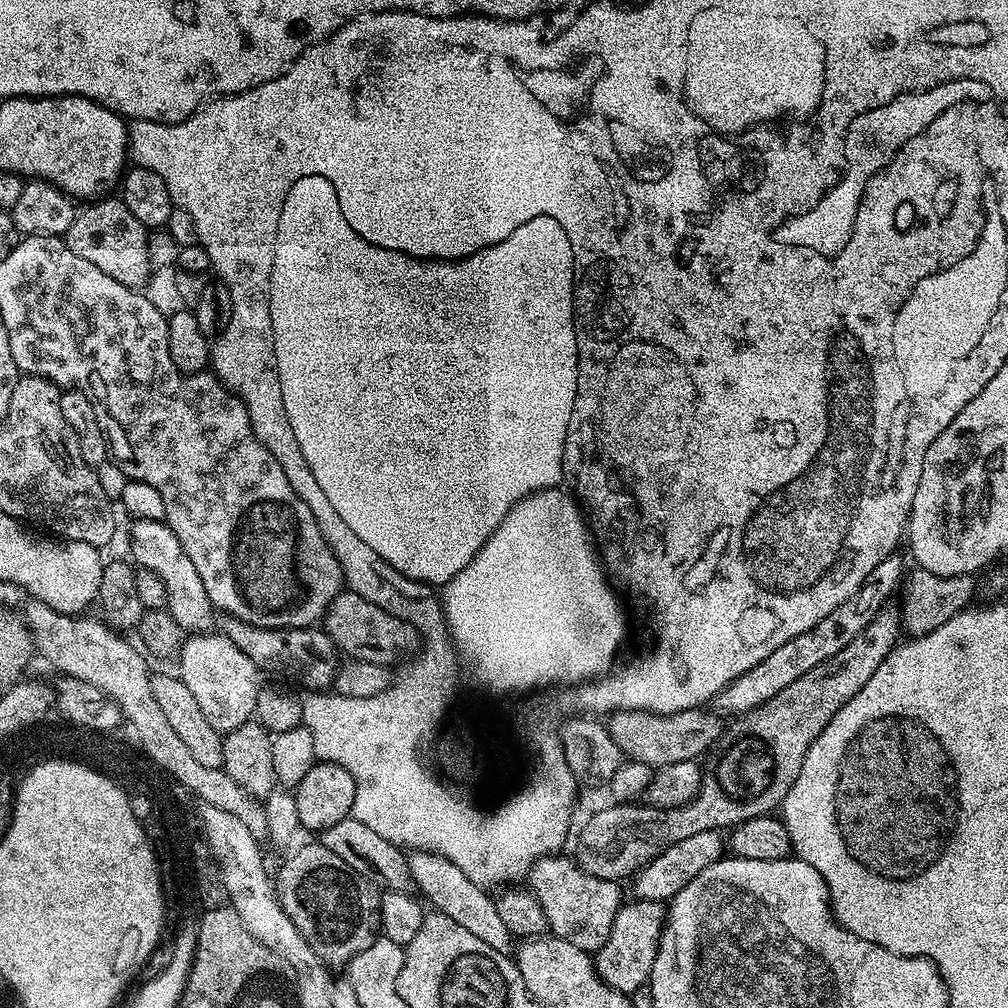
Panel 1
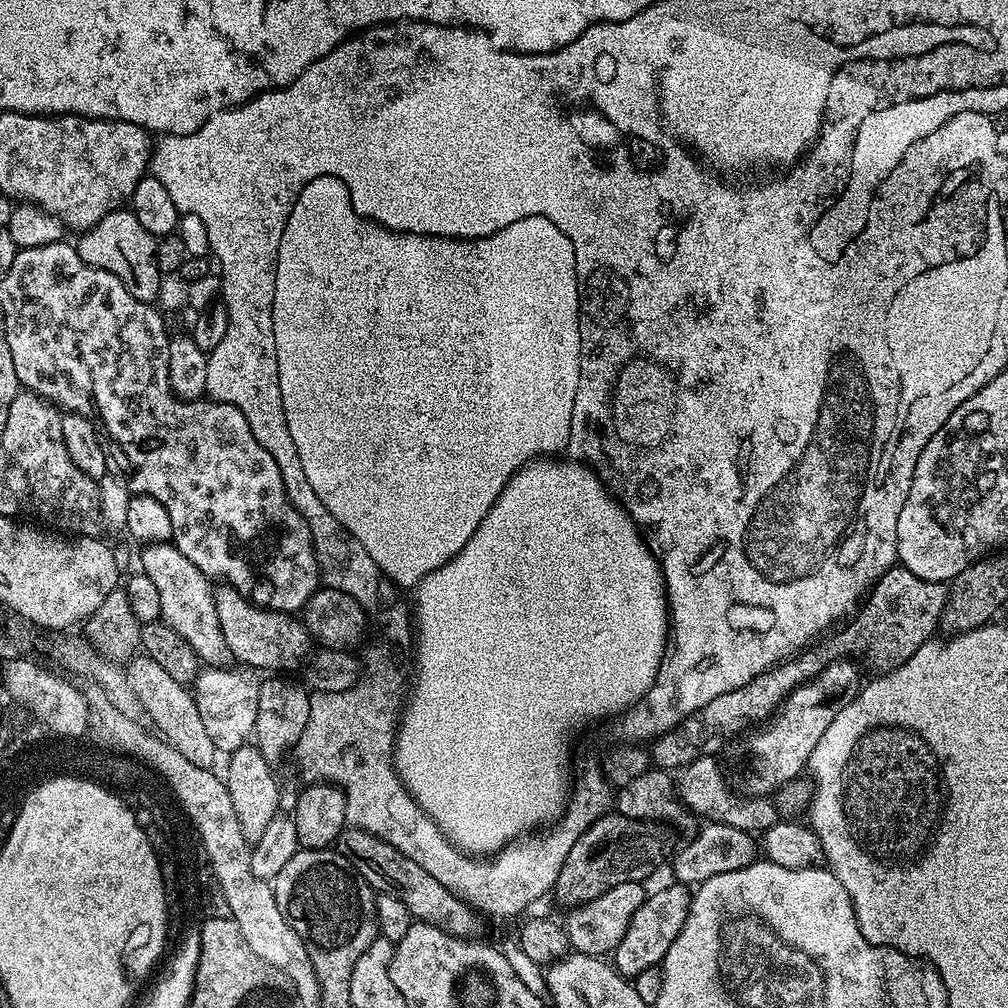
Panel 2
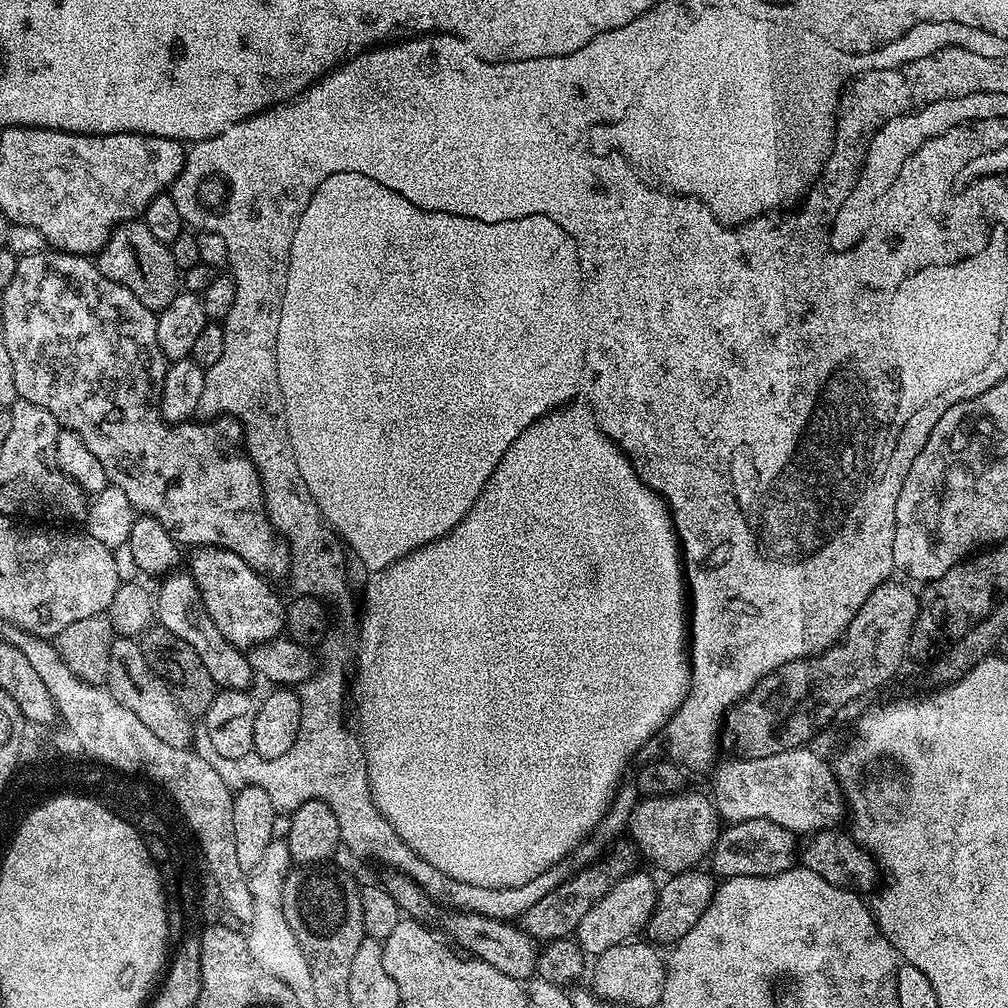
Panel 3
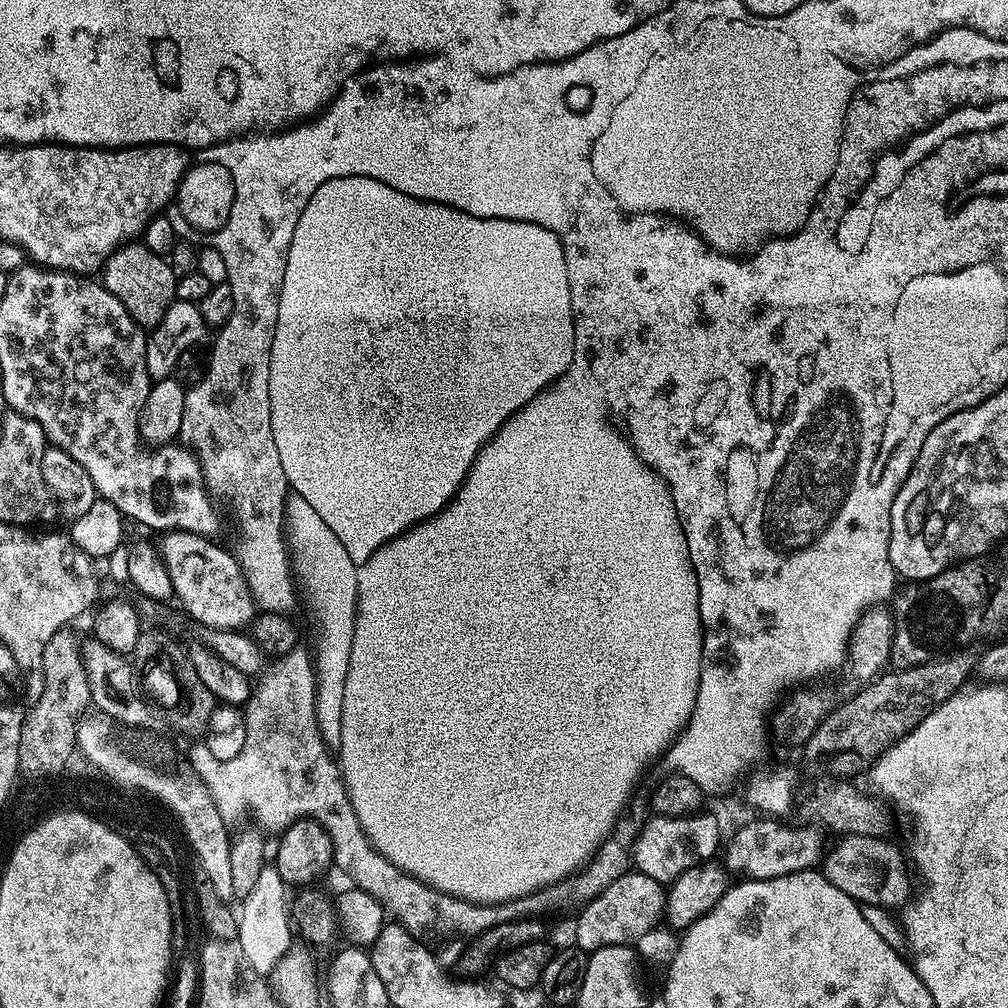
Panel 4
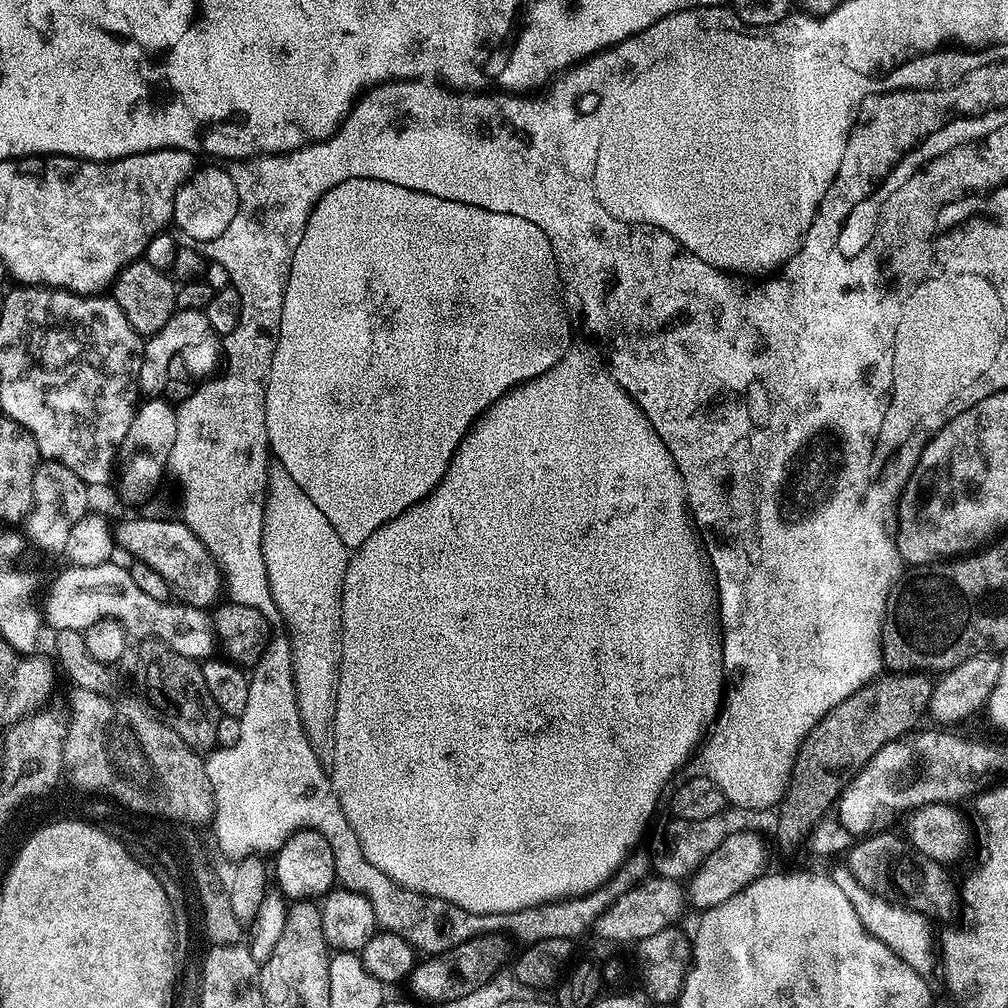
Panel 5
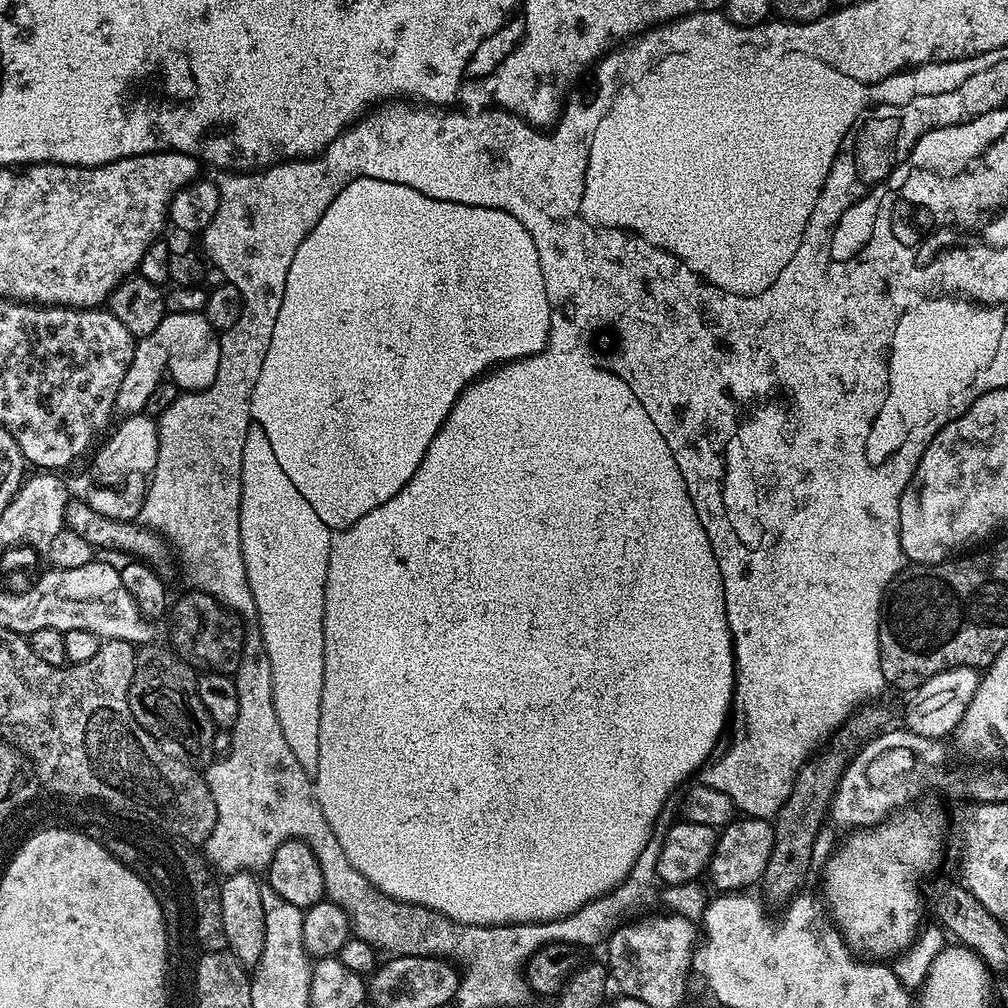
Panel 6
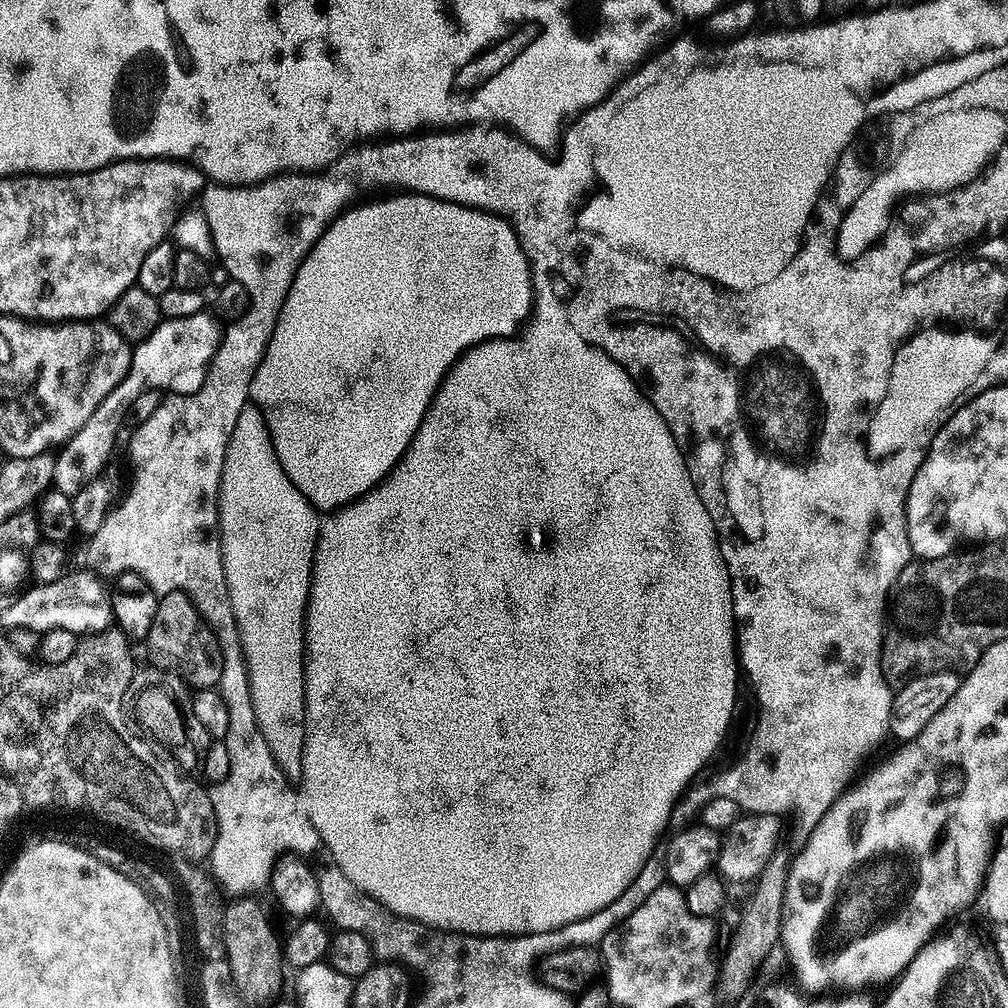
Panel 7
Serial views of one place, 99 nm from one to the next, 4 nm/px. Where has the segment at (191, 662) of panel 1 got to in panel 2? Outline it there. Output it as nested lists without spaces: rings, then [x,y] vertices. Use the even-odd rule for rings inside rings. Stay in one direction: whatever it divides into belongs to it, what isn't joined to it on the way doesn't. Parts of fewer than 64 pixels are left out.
[[[207,667],[196,677],[192,693],[198,706],[198,712],[203,721],[205,731],[216,750],[222,754],[231,754],[249,743],[253,737],[258,708],[259,683],[246,676],[245,671],[222,667]],[[240,671],[240,672],[238,672]]]

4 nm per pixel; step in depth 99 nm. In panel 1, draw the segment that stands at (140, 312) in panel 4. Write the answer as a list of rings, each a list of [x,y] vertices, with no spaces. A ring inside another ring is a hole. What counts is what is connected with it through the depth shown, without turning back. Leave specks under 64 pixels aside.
[[[100,198],[81,207],[62,238],[78,258],[86,258],[86,262],[98,266],[98,270],[110,274],[114,282],[122,282],[122,286],[127,288],[143,289],[148,275],[154,272],[150,266],[150,254],[146,254],[149,229],[144,228],[130,210],[126,210],[123,199],[108,199],[112,198]]]

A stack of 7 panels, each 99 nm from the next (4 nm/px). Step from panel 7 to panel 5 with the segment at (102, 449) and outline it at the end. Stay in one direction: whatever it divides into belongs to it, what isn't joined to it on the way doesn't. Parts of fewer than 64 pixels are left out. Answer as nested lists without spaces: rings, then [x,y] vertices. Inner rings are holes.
[[[177,310],[166,322],[166,326],[162,326],[162,330],[158,330],[153,336],[147,337],[143,341],[142,359],[139,361],[134,380],[137,385],[140,383],[145,397],[152,398],[163,393],[160,391],[168,384],[168,371],[171,370],[172,363],[175,362],[179,352],[185,370],[192,376],[208,378],[221,367],[222,340],[216,335],[216,331],[212,329],[203,312]]]

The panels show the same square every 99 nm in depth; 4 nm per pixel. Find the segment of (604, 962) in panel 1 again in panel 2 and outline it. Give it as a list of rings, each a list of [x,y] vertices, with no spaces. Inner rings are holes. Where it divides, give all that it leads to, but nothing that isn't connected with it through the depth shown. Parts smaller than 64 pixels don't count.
[[[669,884],[669,888],[660,888],[653,896],[652,893],[645,895],[642,906],[638,906],[634,918],[630,918],[630,926],[626,926],[626,934],[622,934],[622,942],[618,942],[614,967],[625,978],[635,978],[648,968],[663,965],[670,946],[674,946],[674,938],[678,938],[682,926],[686,926],[692,892],[683,884]]]

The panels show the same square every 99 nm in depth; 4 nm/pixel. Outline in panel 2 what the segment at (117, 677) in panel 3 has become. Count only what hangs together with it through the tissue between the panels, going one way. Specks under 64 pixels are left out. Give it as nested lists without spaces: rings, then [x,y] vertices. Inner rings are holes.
[[[146,654],[131,657],[126,671],[128,680],[140,700],[143,713],[150,716],[157,728],[155,731],[168,744],[174,746],[178,754],[185,755],[194,766],[212,768],[215,758],[218,758],[218,751],[205,731],[193,693],[185,685],[174,681],[158,662]]]

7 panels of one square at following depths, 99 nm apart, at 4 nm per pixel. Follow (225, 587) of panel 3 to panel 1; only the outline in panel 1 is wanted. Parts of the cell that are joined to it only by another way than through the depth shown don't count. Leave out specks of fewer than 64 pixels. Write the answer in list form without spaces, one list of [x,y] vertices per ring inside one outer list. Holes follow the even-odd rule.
[[[225,615],[223,619],[223,634],[257,665],[261,673],[273,672],[276,676],[285,676],[286,679],[308,688],[304,690],[328,690],[333,687],[338,667],[338,653],[332,645],[332,639],[319,627],[255,628],[229,615]]]

